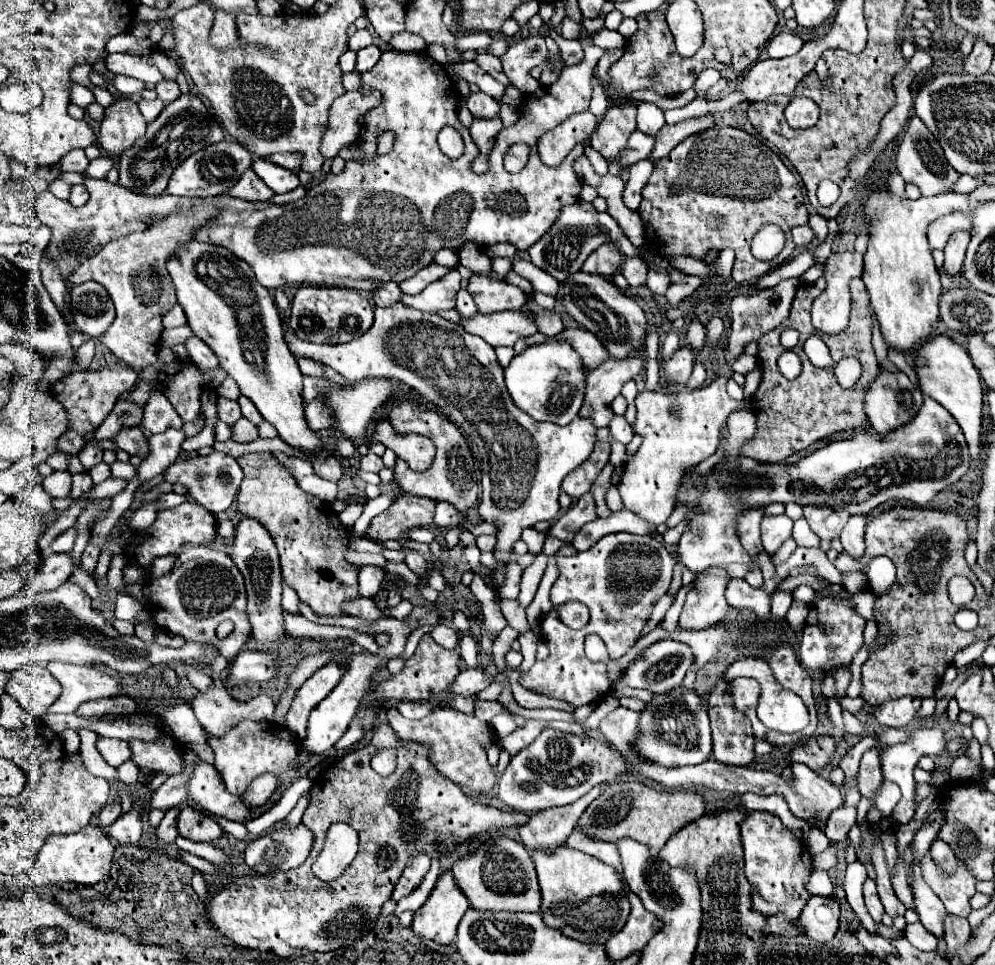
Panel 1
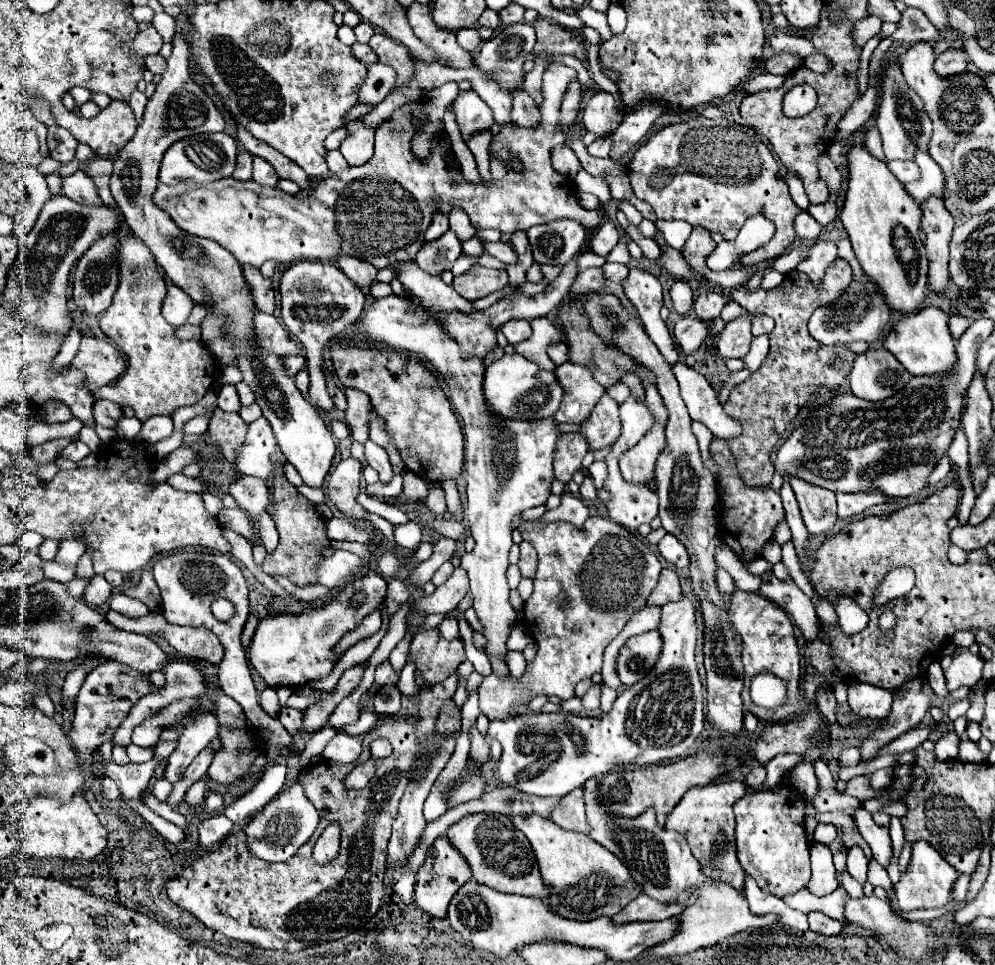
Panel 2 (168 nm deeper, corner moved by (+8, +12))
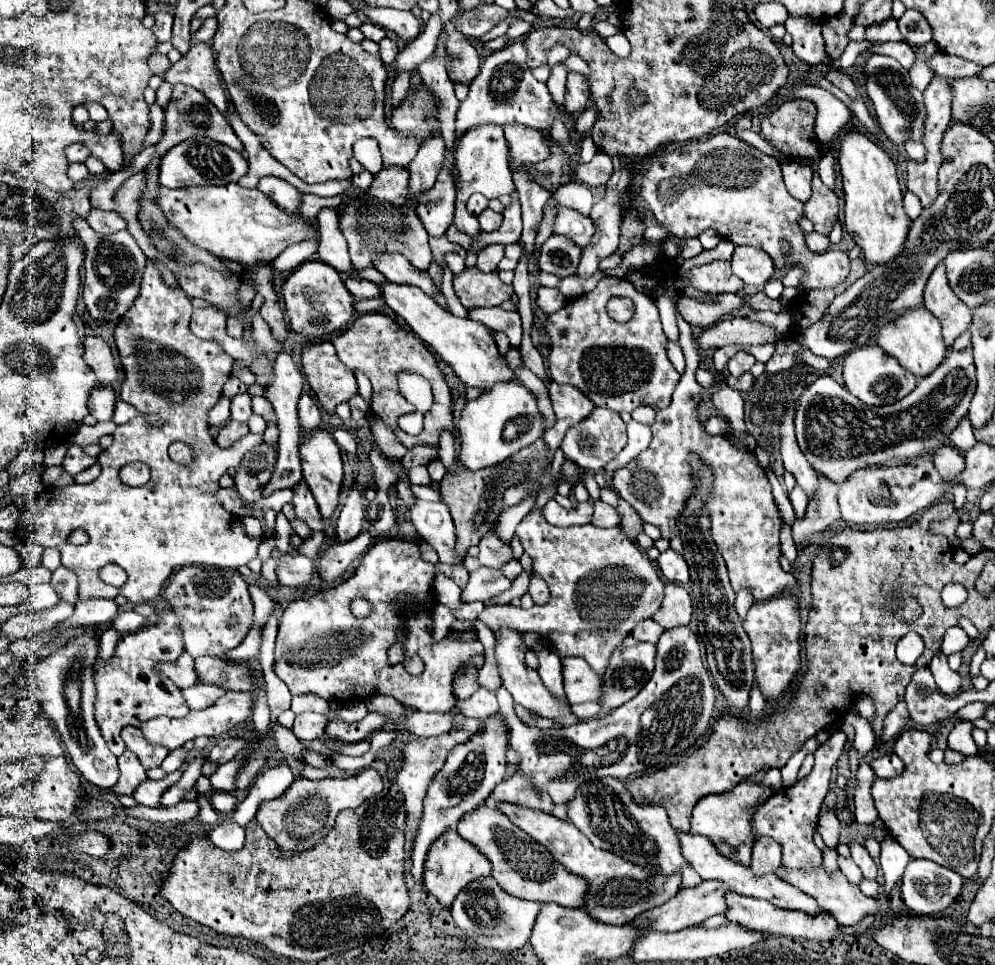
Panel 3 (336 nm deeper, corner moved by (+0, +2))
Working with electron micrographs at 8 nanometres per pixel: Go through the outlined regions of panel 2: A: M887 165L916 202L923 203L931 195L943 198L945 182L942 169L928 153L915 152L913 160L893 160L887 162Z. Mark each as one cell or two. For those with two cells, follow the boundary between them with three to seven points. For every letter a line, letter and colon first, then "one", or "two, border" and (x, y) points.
A: two, border (913, 158), (913, 161), (919, 167), (920, 176), (915, 181), (903, 183)

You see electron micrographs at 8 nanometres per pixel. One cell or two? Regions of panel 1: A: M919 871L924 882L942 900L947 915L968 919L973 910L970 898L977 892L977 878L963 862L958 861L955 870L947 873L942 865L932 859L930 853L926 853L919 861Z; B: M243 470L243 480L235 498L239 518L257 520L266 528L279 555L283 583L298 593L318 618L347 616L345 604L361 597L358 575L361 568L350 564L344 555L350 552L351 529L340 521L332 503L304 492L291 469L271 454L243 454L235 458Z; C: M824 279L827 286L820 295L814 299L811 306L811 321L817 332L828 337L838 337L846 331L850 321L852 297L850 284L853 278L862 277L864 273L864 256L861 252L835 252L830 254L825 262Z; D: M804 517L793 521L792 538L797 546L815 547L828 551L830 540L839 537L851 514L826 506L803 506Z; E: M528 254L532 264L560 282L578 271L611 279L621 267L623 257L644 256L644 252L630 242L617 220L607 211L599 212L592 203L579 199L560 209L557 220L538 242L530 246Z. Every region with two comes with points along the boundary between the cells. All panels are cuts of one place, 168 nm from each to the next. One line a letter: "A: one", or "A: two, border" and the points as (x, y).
A: one
B: one
C: one
D: two, border (804, 517), (809, 526), (820, 537), (818, 548)
E: two, border (623, 256), (614, 243), (605, 242), (584, 261), (580, 267), (581, 270)

